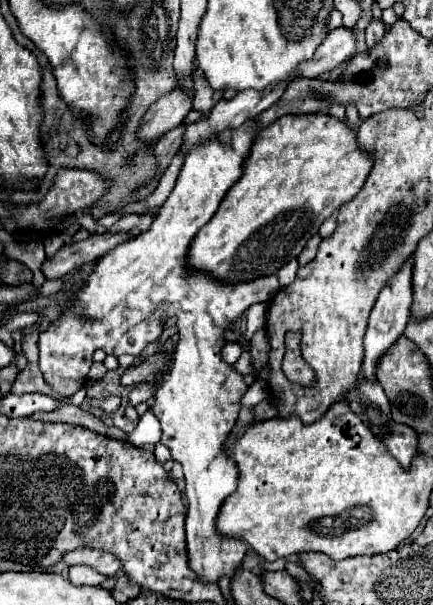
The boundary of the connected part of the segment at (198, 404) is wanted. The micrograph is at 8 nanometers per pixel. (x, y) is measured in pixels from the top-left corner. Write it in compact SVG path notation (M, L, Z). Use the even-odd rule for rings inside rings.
M246 121L238 129L226 129L222 135L212 139L206 145L192 149L182 165L178 181L166 199L166 203L158 209L152 225L148 231L120 243L108 255L104 255L94 271L90 273L84 287L80 287L66 303L56 321L48 325L46 331L38 335L38 349L40 349L40 371L44 381L62 397L74 395L86 381L86 375L92 365L92 353L96 349L104 349L107 355L116 357L130 354L138 356L145 346L155 341L161 335L166 320L172 316L178 317L178 333L180 341L175 353L169 373L162 383L154 389L154 405L152 413L158 417L162 425L162 443L172 451L172 459L178 461L184 469L186 479L186 551L188 551L188 565L198 575L198 579L208 583L218 583L222 577L232 579L234 573L240 571L242 559L248 551L248 545L242 545L240 539L226 539L214 531L214 519L222 501L234 493L238 483L238 469L234 461L228 459L222 445L234 427L234 421L240 411L240 399L246 393L248 385L244 377L234 371L232 365L224 363L220 357L220 349L224 345L224 329L230 321L240 317L250 305L270 301L278 291L280 283L272 281L272 277L262 277L252 283L238 283L238 285L218 285L214 279L206 277L204 273L186 273L186 251L190 241L194 239L196 231L204 227L210 217L216 213L224 193L238 181L242 175L244 157L250 151L252 139L256 135L256 123Z

